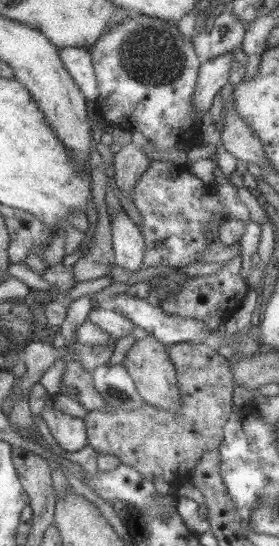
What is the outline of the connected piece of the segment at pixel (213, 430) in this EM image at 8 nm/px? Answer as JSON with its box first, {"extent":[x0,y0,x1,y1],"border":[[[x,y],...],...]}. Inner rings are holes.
{"extent":[51,342,234,485],"border":[[[197,342],[177,343],[166,347],[166,356],[175,368],[181,394],[177,413],[145,402],[135,410],[105,405],[101,409],[88,411],[77,400],[59,393],[51,400],[61,412],[83,420],[87,444],[97,453],[110,454],[121,465],[137,470],[147,480],[161,478],[167,483],[181,485],[188,481],[189,470],[197,465],[201,454],[218,448],[223,436],[223,424],[231,413],[234,385],[228,364],[216,348]]]}

